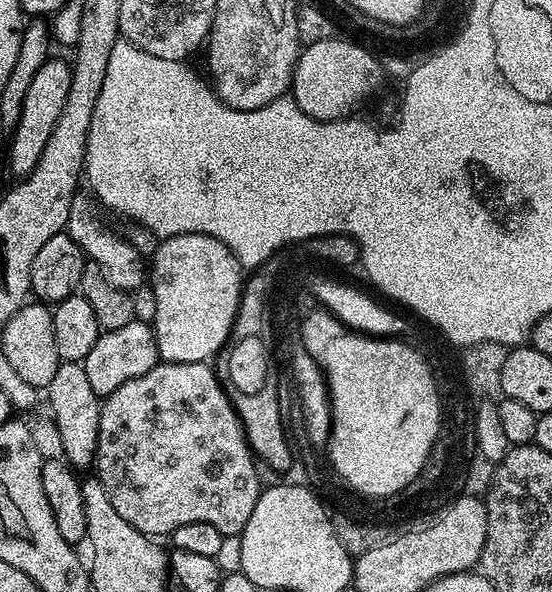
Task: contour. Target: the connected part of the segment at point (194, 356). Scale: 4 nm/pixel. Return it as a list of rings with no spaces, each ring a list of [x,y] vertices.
[[[199,233],[170,235],[159,244],[156,254],[150,259],[150,284],[154,297],[157,298],[154,330],[158,353],[163,362],[202,363],[211,360],[211,355],[220,346],[223,348],[229,342],[232,322],[236,319],[236,311],[240,308],[242,290],[240,274],[242,268],[232,250],[222,241],[209,235]]]

